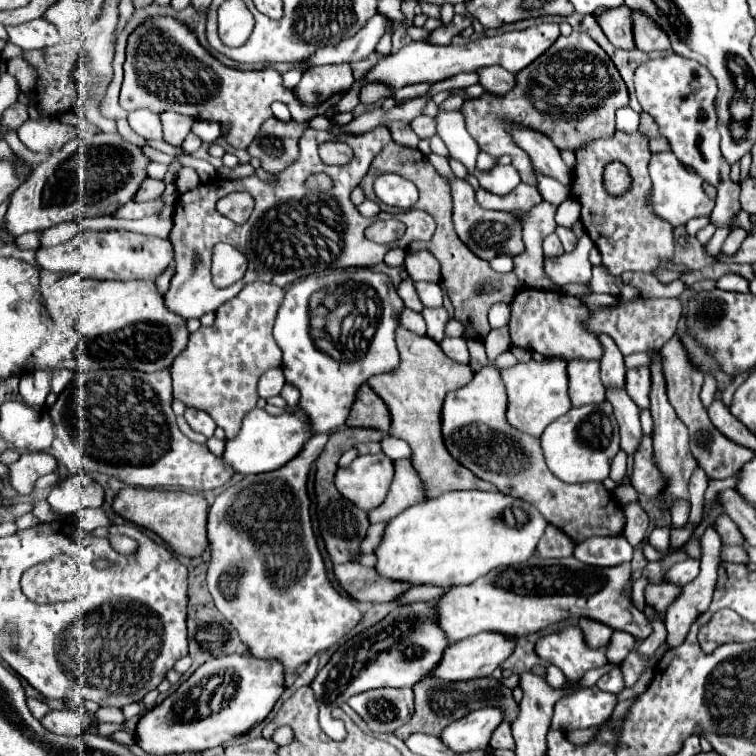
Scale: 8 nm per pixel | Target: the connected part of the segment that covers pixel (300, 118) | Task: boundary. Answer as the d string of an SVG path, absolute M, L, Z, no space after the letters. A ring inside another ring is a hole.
M153 15L147 17L141 25L133 29L133 33L127 39L127 49L125 49L125 79L121 87L121 99L119 105L125 111L135 111L141 107L147 107L155 113L163 111L175 111L181 115L189 115L193 119L207 119L207 121L217 121L217 123L231 123L229 135L225 135L227 143L237 149L249 147L249 143L255 139L259 133L263 121L271 117L271 103L281 101L289 107L293 121L305 123L313 119L315 115L325 115L325 105L317 107L307 107L303 105L293 89L287 89L281 81L281 73L277 73L273 67L265 67L261 71L237 71L231 67L225 67L221 61L217 61L197 39L197 33L189 29L183 21L167 15Z

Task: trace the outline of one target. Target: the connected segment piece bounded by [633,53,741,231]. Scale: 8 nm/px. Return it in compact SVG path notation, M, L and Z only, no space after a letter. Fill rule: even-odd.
M669 53L665 57L655 57L641 63L635 71L635 95L645 113L649 113L663 137L669 139L673 153L679 161L693 167L705 181L717 187L717 201L711 211L711 225L717 229L727 227L729 231L737 229L733 223L735 215L741 211L739 205L739 185L731 181L727 161L719 151L719 131L717 131L717 113L715 113L715 95L717 85L711 73L697 61Z

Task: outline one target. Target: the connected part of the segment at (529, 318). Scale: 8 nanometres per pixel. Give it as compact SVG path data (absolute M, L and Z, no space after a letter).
M521 289L509 303L509 337L515 347L537 351L541 355L563 355L565 359L601 359L603 345L599 345L597 335L585 329L583 321L589 317L589 309L571 295L559 291L541 289Z

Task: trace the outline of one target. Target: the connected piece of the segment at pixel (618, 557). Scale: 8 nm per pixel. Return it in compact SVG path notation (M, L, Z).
M619 535L619 537L591 537L583 543L577 543L573 555L579 561L583 561L585 565L615 567L625 561L631 561L633 547L629 545L629 541L623 535Z

